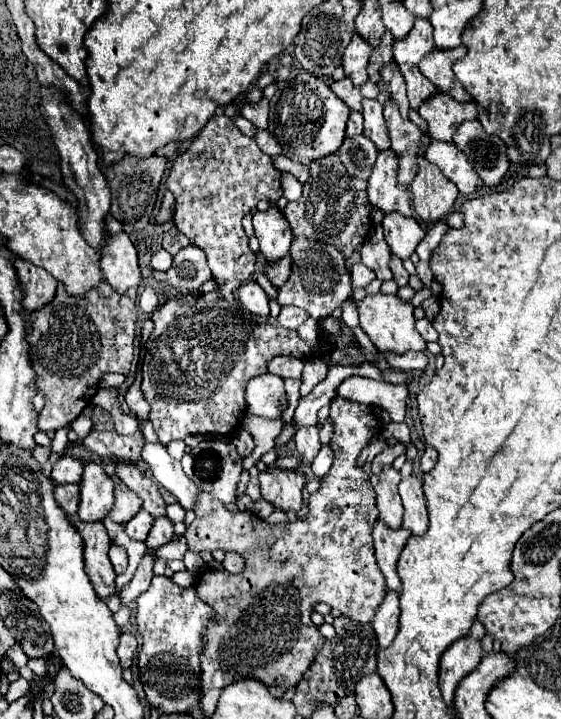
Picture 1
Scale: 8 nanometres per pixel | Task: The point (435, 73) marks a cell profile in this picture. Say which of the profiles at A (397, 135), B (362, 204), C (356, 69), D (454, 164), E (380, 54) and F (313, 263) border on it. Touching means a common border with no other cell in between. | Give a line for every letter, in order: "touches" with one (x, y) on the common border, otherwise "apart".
A: apart
B: apart
C: apart
D: apart
E: apart
F: apart

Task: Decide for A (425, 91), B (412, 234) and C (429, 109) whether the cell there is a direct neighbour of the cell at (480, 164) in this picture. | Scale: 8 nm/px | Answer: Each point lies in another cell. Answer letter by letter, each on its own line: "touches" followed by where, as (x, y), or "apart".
A: apart
B: apart
C: touches (461, 125)

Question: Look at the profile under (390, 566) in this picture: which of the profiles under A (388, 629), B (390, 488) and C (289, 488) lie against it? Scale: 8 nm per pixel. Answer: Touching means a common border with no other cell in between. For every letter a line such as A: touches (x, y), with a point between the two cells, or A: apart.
A: touches (393, 590)
B: touches (388, 525)
C: apart

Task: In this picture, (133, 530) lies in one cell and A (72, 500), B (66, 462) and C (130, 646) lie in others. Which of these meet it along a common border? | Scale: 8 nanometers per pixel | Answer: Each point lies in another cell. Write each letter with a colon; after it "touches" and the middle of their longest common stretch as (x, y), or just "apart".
A: apart
B: apart
C: apart

